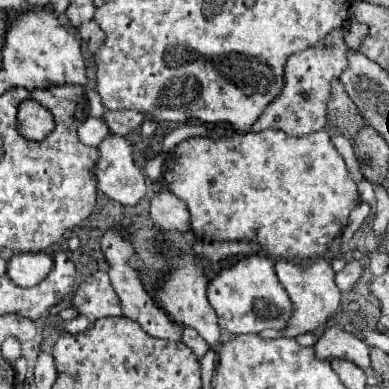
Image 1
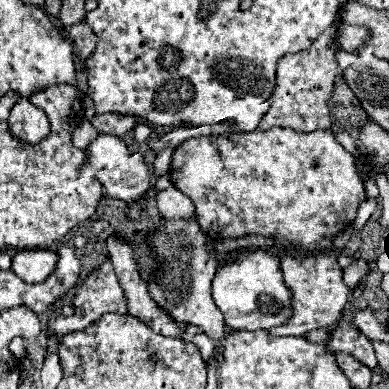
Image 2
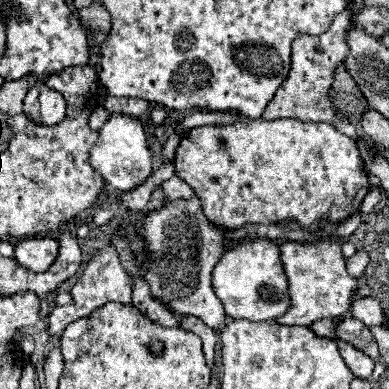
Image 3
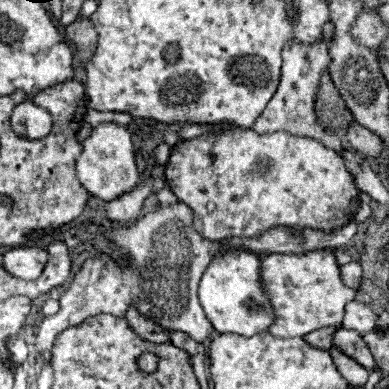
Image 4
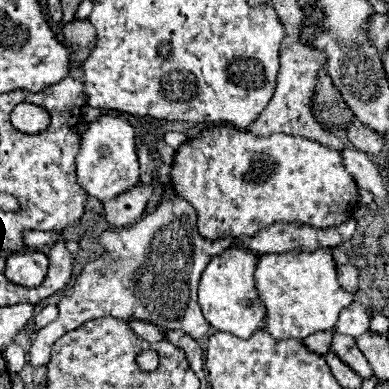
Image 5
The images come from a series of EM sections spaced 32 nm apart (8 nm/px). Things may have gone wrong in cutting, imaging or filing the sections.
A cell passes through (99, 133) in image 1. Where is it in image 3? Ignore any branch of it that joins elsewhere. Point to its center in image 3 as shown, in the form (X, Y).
(100, 117)

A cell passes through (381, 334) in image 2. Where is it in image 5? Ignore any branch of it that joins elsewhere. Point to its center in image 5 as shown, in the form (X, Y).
(353, 321)

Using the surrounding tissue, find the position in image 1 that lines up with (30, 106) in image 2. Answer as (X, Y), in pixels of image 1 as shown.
(36, 103)

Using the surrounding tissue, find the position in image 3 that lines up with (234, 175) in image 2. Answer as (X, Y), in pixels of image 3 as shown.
(238, 165)

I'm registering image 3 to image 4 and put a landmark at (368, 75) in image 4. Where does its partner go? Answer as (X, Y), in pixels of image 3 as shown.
(381, 63)

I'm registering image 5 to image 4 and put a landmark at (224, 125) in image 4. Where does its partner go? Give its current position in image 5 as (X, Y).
(222, 127)

